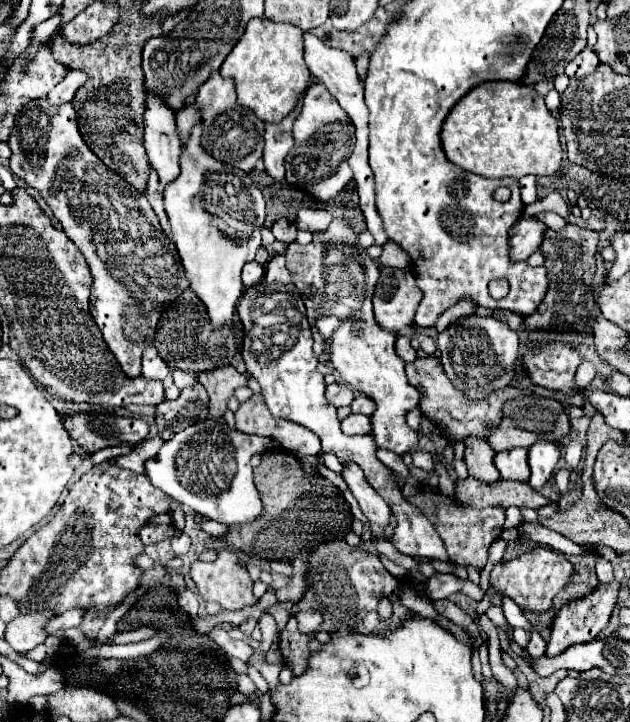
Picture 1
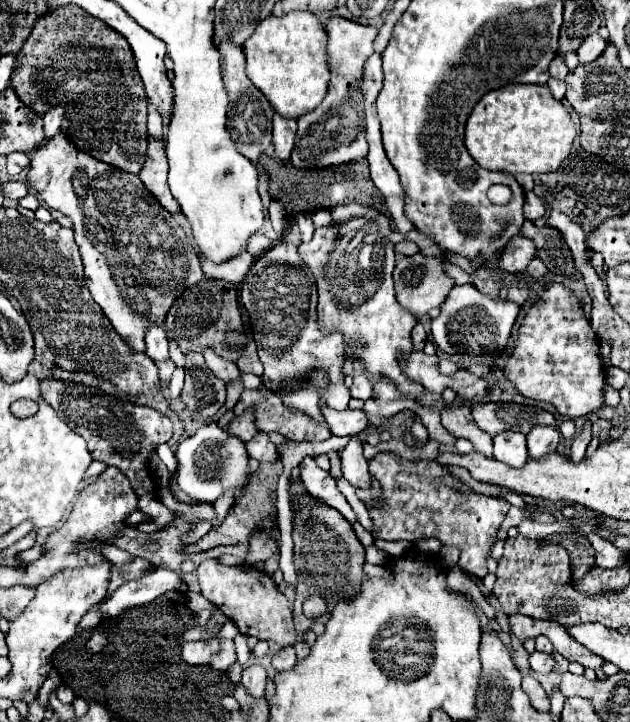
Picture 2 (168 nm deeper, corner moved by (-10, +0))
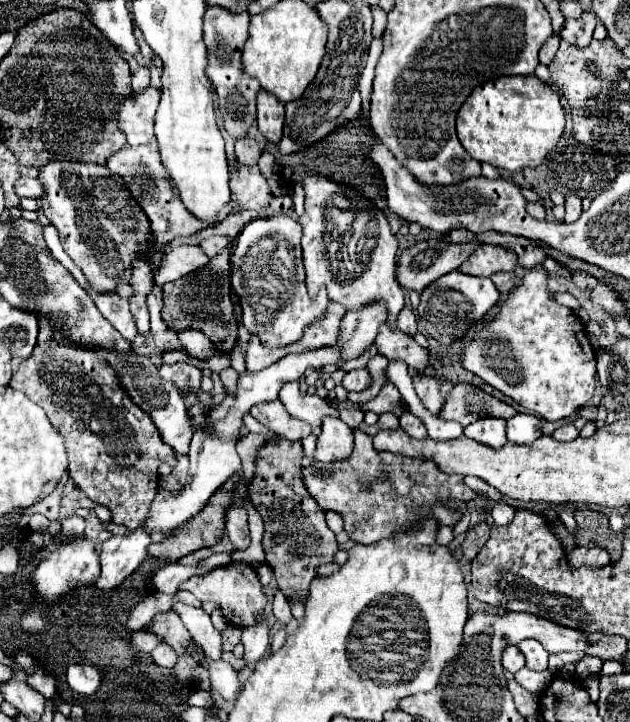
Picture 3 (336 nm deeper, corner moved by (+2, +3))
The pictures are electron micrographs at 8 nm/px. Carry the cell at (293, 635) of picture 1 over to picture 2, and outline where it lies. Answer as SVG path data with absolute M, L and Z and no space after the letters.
M290 481L290 499L294 509L294 565L298 573L298 589L294 601L294 625L298 635L308 631L310 621L302 615L302 603L312 593L330 593L334 601L352 597L364 579L364 547L360 545L352 525L332 507L314 499L300 481Z

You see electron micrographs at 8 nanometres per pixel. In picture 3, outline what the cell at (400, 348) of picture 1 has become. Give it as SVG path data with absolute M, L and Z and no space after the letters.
M408 306L398 316L398 328L402 332L406 332L408 336L414 336L416 334L416 316L414 316L414 312Z

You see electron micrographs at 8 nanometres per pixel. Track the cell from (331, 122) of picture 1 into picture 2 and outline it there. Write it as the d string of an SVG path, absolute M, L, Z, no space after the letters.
M330 17L328 29L328 63L330 63L330 83L328 95L322 103L298 119L296 143L292 149L292 165L310 167L330 167L332 163L350 163L368 153L366 141L366 119L364 119L364 93L360 89L360 77L364 73L366 59L374 53L374 39L378 35L376 27L360 25L344 17Z

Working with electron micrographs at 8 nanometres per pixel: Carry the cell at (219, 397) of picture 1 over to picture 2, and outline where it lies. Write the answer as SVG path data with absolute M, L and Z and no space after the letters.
M204 349L202 351L204 359L206 359L206 365L210 367L210 371L222 379L222 381L240 381L240 371L236 367L236 363L220 357L218 353L214 353L212 349Z

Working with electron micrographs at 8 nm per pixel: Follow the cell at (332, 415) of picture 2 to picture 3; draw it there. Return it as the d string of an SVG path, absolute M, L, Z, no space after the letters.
M298 382L284 384L284 388L280 390L280 402L286 406L286 410L292 416L308 422L314 428L320 428L320 422L324 420L324 416L338 416L340 418L338 408L334 408L326 398L320 398L316 394L314 396L302 394L298 388Z

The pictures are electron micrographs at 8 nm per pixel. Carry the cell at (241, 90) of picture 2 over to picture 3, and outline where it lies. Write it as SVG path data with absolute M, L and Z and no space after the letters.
M208 6L204 16L204 44L208 48L208 78L212 80L218 94L218 108L220 108L224 128L234 140L246 138L248 128L256 122L256 94L260 92L258 80L244 76L240 64L240 54L248 38L248 18L250 18L248 12L230 14L228 10L218 6Z

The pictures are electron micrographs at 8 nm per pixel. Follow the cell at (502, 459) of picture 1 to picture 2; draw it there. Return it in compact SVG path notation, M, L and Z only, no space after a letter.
M514 431L496 433L492 437L494 457L512 467L522 467L528 459L528 449L526 449L524 439L526 439L524 433L514 433Z

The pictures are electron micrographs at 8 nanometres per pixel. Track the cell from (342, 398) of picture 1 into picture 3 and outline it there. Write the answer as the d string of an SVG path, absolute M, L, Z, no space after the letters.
M362 368L362 370L350 370L350 372L346 372L346 376L342 380L342 386L348 392L360 392L368 384L370 384L370 374L368 374L366 368Z

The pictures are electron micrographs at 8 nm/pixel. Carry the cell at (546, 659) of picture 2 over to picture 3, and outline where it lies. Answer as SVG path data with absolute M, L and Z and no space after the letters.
M506 646L504 650L504 656L502 656L502 666L508 670L508 672L518 672L520 668L524 668L526 664L526 658L524 654L518 650L518 646Z

